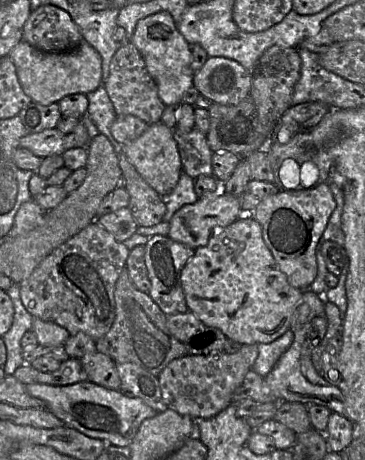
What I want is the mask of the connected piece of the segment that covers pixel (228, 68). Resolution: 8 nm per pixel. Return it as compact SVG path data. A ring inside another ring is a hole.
M208 57L194 73L193 87L211 102L238 105L249 98L251 73L232 59Z

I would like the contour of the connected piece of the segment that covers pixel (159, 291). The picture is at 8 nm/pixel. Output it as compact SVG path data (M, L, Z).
M154 235L145 244L145 264L151 282L148 294L167 316L188 311L180 275L194 250L186 244L170 239L168 235Z

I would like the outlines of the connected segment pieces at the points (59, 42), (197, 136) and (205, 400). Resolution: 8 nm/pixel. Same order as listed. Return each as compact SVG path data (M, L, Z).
M43 5L31 11L22 40L47 53L75 49L83 40L82 33L70 14L54 5Z
M195 127L189 132L174 129L174 139L177 143L182 171L195 179L198 176L213 176L212 155L204 133Z
M257 344L242 345L241 349L233 354L220 352L207 356L185 355L171 361L158 375L159 386L163 400L168 407L179 414L189 415L192 418L210 419L233 403L233 394L239 388L247 373L252 367L258 356Z

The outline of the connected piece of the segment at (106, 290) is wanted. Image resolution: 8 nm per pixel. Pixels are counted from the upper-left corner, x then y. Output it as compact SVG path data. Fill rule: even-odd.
M93 221L55 248L40 262L31 275L19 284L24 307L33 317L56 323L64 327L70 335L83 332L96 342L110 330L115 320L114 289L126 265L129 251L122 242L116 241L112 234Z

